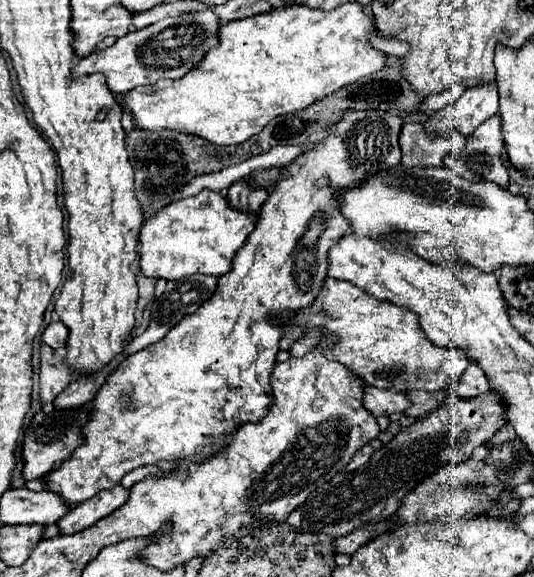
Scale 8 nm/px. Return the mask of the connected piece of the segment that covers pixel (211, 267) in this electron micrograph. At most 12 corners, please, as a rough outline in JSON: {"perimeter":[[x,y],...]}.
{"perimeter":[[201,190],[145,222],[145,276],[223,276],[257,216]]}

